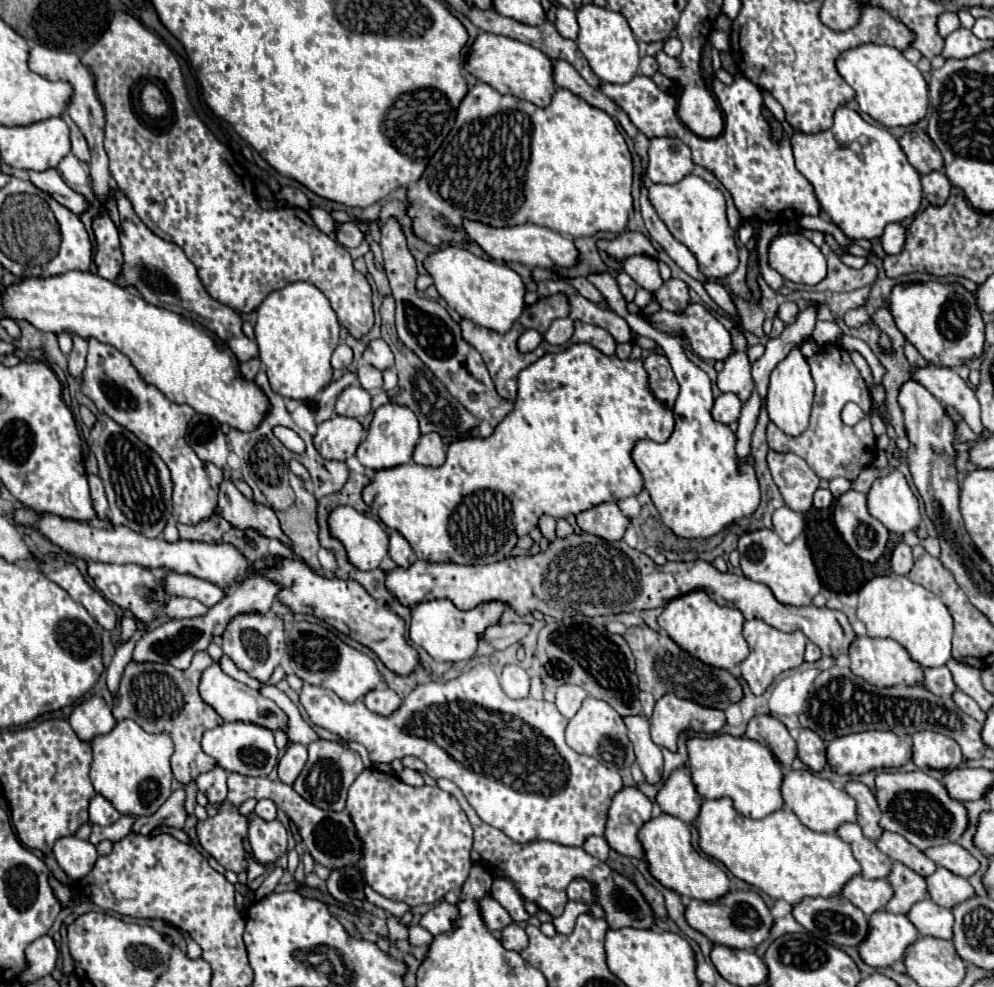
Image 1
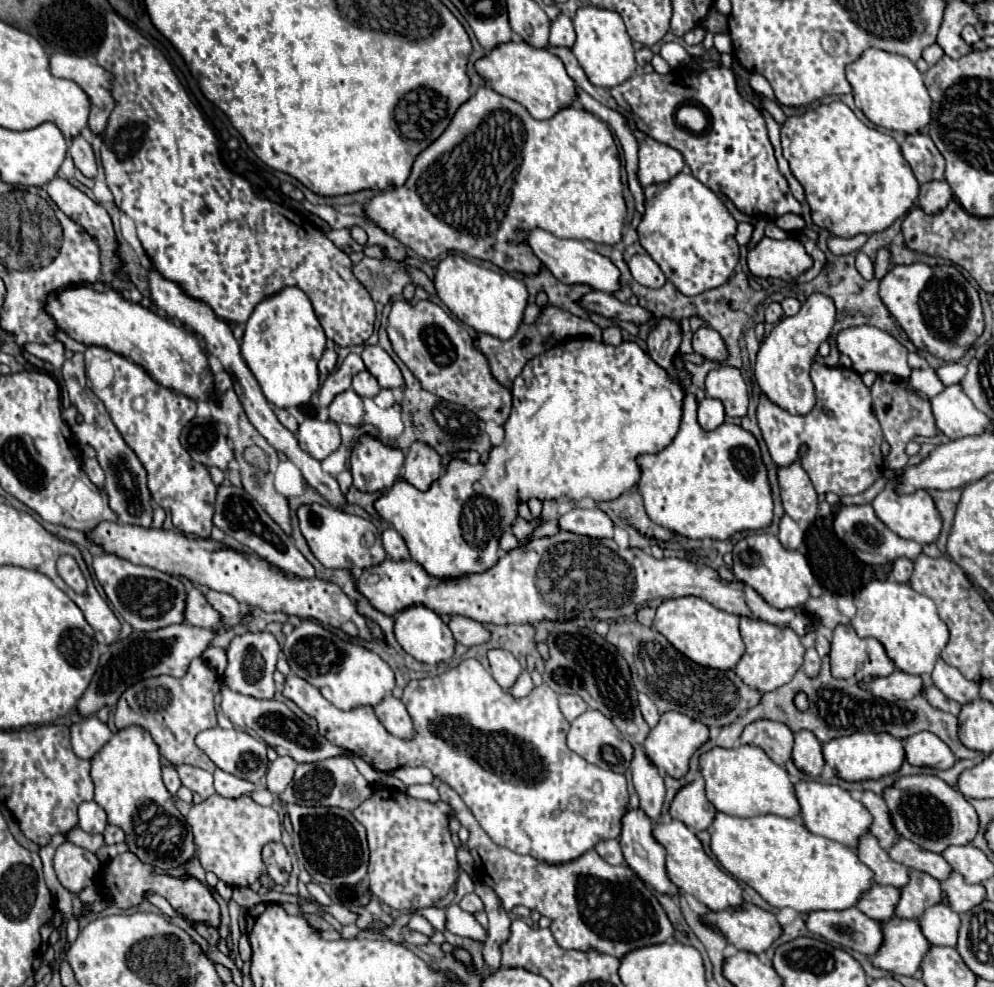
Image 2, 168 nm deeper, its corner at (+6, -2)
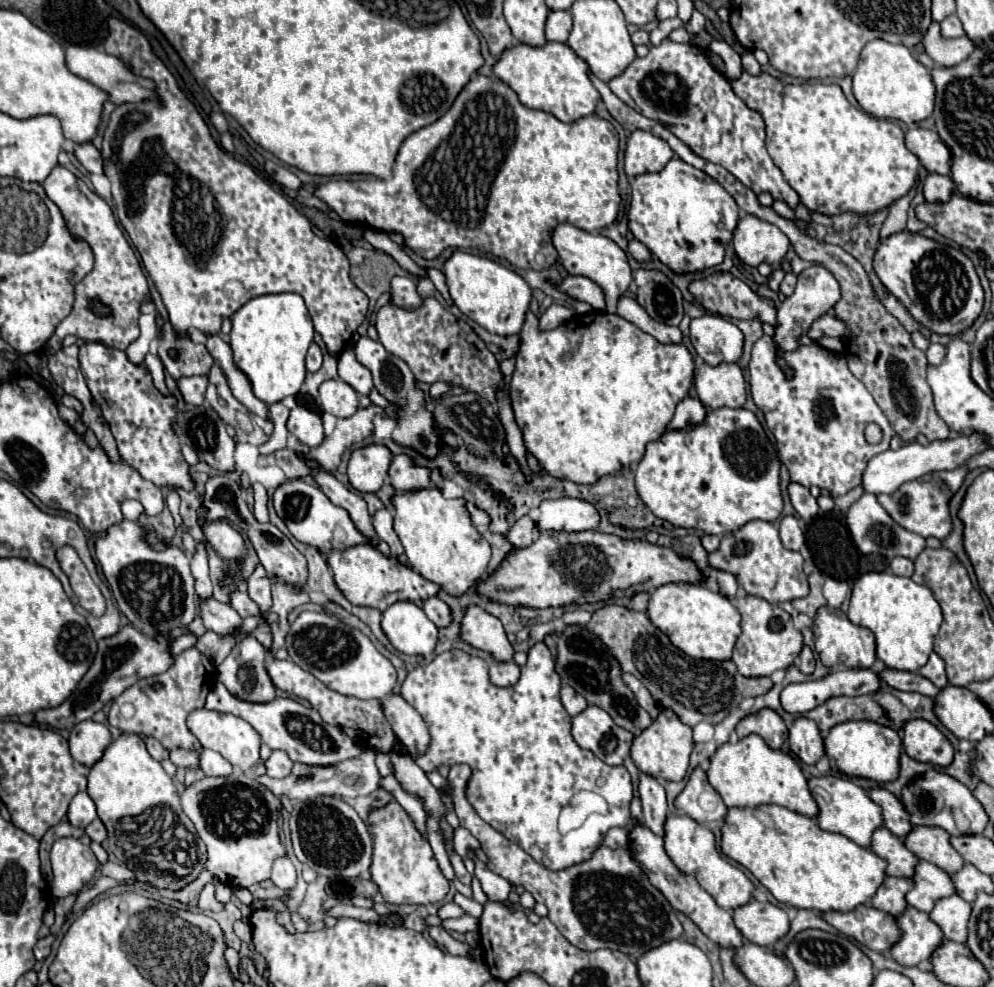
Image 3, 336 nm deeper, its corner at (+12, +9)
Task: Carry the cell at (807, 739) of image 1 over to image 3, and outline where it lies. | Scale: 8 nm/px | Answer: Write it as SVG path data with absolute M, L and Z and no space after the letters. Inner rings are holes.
M798 718L788 734L790 750L806 764L816 764L824 756L824 744L818 726L808 718Z

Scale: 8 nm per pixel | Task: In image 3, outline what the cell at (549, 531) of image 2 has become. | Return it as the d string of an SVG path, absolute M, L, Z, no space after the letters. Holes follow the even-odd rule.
M528 516L520 518L508 532L506 532L506 540L514 546L514 548L526 548L534 542L536 538L536 524L534 520L530 520Z

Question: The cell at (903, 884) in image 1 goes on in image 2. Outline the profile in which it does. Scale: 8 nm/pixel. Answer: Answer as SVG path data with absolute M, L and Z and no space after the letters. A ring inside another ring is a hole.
M910 871L910 881L900 889L900 901L896 903L896 917L916 919L930 905L940 903L940 881L922 871Z

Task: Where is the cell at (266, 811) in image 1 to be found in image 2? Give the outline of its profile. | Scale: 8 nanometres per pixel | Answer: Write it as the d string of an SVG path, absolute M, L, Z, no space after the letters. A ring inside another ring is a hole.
M212 795L200 805L194 805L186 817L196 845L196 857L200 859L204 871L216 873L218 879L226 881L230 887L250 887L266 869L260 857L260 849L280 839L280 819L272 807L262 807L254 803L248 795L238 799L224 799Z

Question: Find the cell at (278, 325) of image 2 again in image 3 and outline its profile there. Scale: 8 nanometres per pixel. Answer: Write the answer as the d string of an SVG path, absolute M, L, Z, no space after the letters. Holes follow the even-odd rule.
M266 294L248 300L232 316L230 348L234 364L246 374L252 392L264 404L294 396L306 376L304 356L314 338L314 326L304 300L298 294Z

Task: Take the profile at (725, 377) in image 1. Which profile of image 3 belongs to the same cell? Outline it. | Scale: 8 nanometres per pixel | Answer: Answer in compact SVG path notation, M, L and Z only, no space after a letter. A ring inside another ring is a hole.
M700 364L694 386L702 404L712 410L722 406L742 408L746 402L746 382L738 364Z

